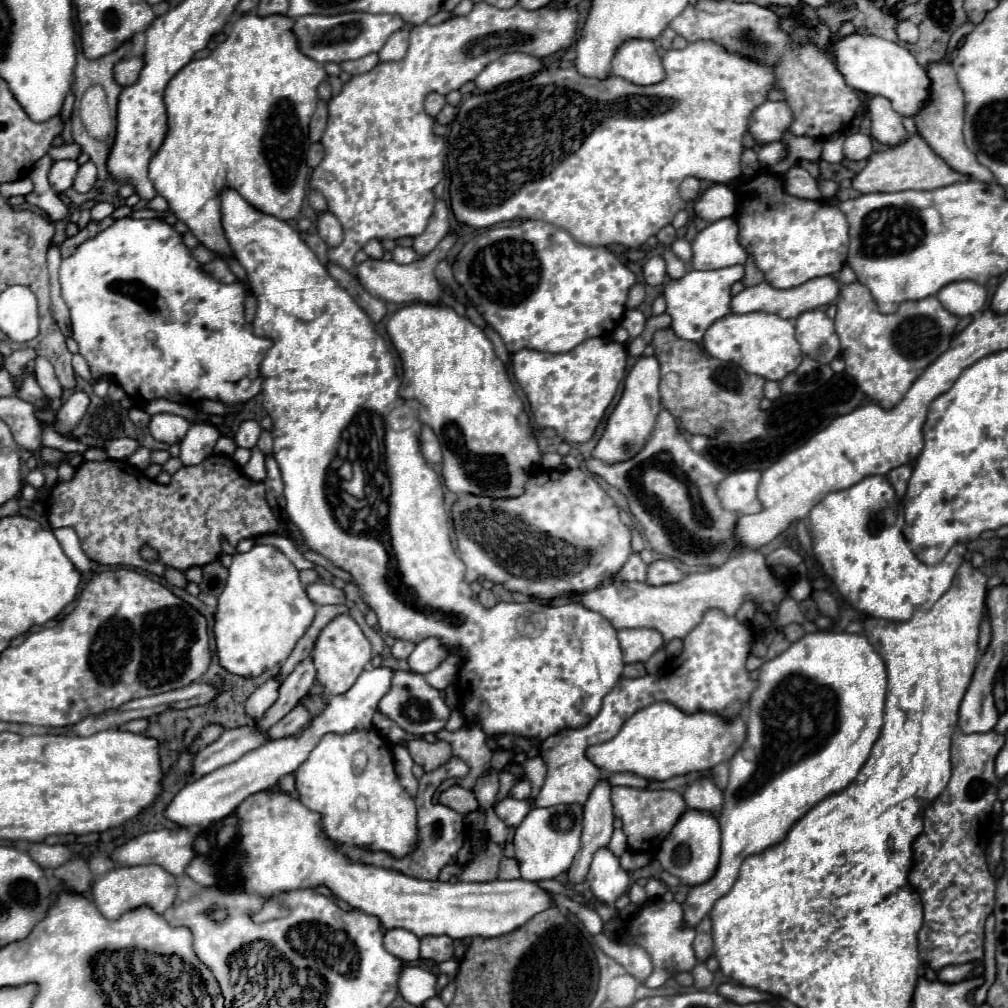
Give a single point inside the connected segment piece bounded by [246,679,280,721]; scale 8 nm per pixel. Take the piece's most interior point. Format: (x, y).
(265, 695)

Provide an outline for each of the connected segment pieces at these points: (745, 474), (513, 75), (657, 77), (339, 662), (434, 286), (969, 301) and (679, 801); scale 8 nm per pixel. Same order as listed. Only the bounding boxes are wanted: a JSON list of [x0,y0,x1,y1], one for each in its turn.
[[718,471,762,515],[476,53,542,91],[612,39,664,85],[312,615,372,695],[356,233,458,303],[936,281,988,317],[612,787,686,853]]

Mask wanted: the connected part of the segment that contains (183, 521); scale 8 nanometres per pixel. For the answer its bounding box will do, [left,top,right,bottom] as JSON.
[46,453,286,575]

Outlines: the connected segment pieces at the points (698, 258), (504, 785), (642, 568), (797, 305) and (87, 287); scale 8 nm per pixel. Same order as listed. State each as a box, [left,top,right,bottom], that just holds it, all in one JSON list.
[[692,217,748,269],[498,773,516,799],[618,553,648,581],[730,277,840,319],[60,219,272,403]]

